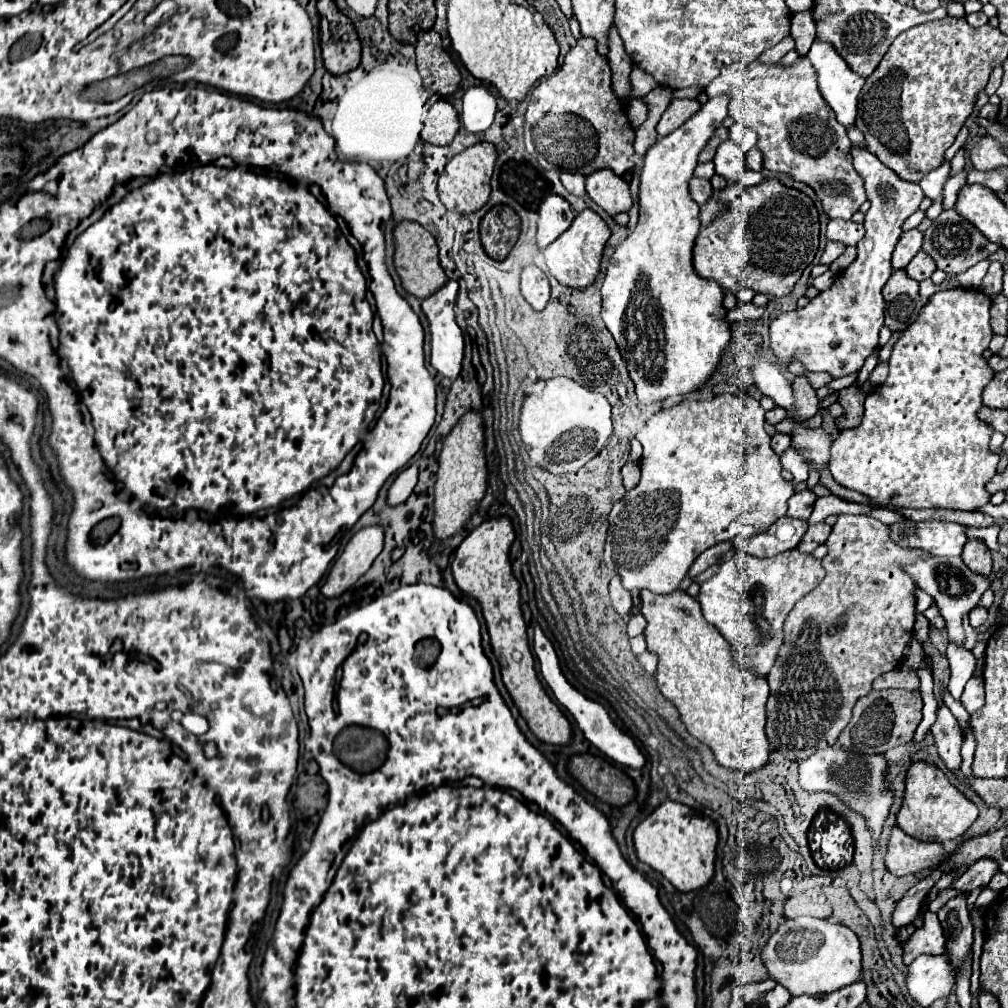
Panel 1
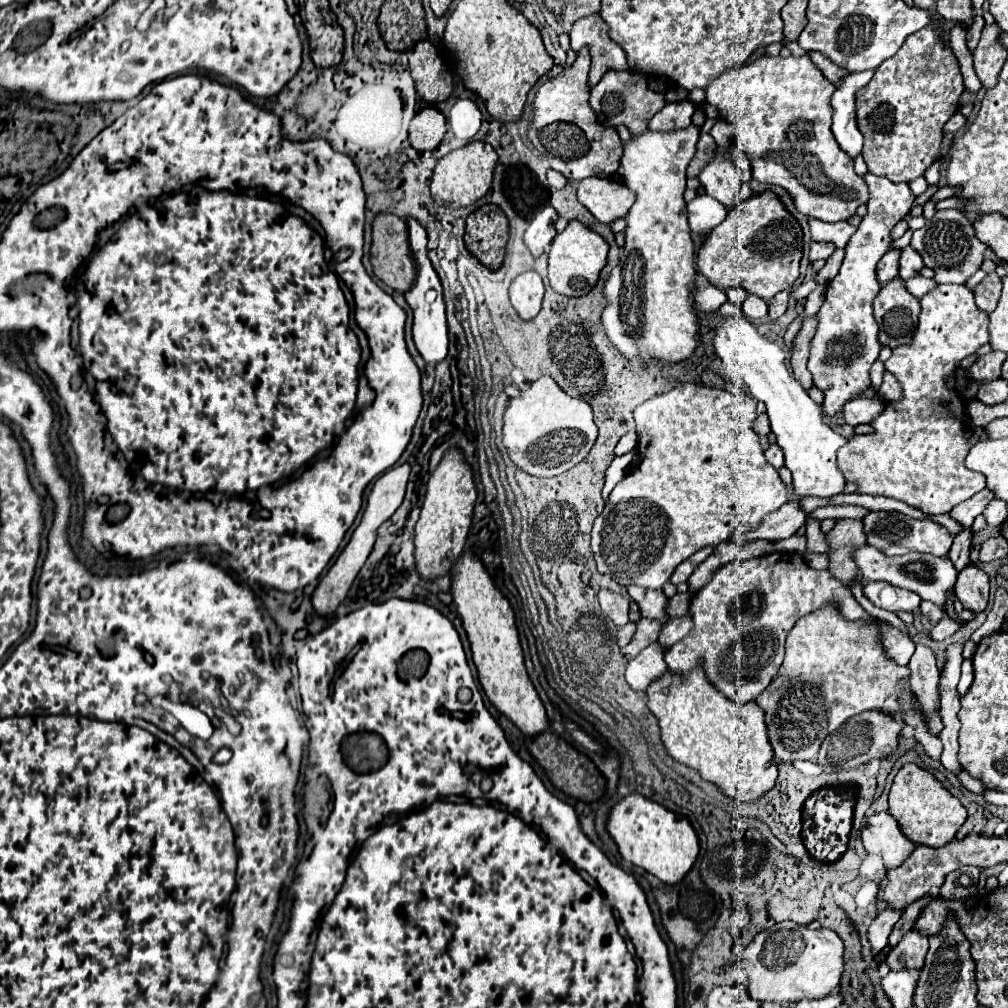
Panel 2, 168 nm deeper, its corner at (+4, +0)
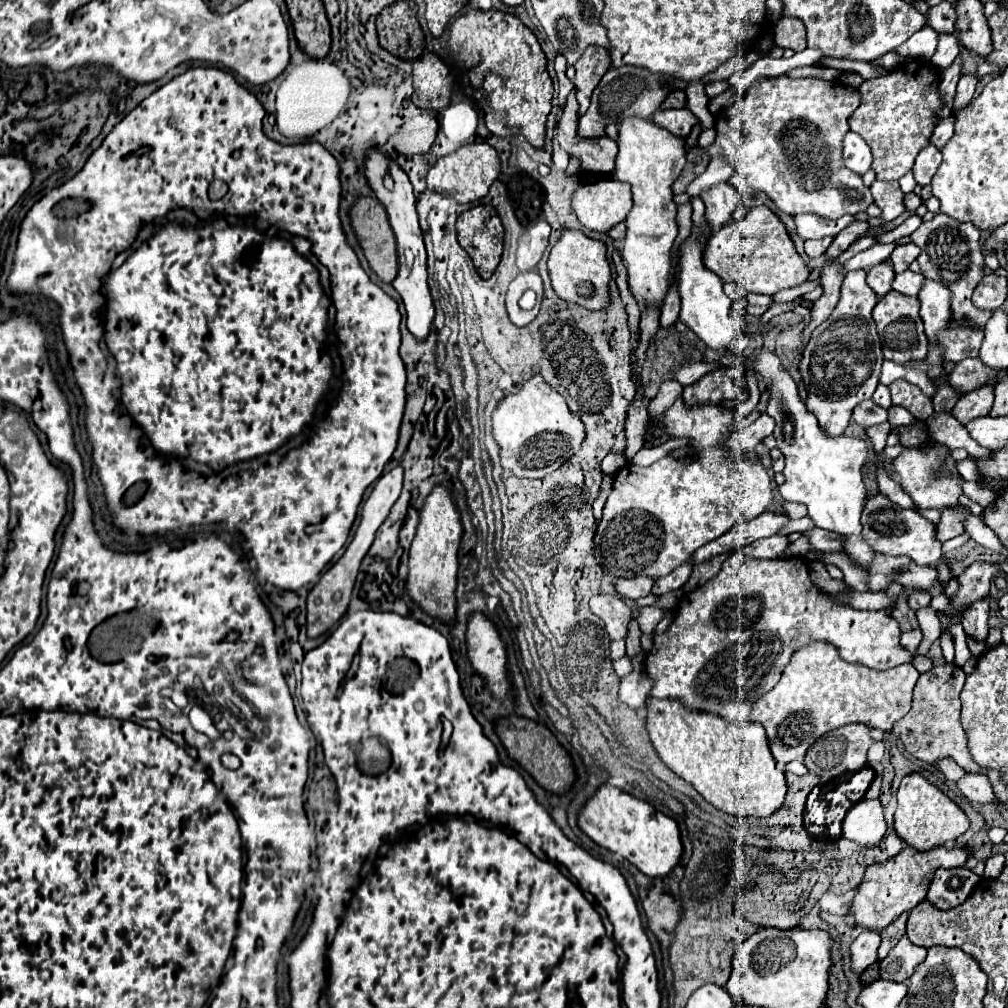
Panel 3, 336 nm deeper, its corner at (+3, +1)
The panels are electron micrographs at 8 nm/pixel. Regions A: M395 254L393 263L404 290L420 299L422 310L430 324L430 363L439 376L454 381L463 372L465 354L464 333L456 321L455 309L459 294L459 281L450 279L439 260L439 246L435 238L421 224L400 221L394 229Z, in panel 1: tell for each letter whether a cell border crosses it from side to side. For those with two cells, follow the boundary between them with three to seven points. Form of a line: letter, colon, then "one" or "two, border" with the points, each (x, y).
A: two, border (451, 279), (436, 290), (421, 300)

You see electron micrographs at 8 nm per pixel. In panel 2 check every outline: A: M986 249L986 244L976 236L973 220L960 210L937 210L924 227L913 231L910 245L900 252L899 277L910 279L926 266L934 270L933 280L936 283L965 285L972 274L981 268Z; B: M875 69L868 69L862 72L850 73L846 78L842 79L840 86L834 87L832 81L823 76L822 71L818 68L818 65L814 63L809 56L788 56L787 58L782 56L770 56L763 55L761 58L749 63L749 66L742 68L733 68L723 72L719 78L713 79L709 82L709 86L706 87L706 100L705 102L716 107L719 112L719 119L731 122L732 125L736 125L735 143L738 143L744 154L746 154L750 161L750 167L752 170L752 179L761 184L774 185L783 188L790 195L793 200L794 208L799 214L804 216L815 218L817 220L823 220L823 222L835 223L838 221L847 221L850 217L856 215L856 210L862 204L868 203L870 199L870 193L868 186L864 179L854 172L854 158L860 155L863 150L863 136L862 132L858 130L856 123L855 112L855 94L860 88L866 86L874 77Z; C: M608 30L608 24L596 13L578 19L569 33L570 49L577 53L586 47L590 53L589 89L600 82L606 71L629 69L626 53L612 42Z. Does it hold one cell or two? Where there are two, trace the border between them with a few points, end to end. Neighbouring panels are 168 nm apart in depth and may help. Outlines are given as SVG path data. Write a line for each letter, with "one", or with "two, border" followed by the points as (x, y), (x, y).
A: two, border (908, 245), (919, 255), (925, 265)
B: two, border (836, 87), (830, 99), (832, 109), (830, 128), (839, 147), (852, 160)
C: one

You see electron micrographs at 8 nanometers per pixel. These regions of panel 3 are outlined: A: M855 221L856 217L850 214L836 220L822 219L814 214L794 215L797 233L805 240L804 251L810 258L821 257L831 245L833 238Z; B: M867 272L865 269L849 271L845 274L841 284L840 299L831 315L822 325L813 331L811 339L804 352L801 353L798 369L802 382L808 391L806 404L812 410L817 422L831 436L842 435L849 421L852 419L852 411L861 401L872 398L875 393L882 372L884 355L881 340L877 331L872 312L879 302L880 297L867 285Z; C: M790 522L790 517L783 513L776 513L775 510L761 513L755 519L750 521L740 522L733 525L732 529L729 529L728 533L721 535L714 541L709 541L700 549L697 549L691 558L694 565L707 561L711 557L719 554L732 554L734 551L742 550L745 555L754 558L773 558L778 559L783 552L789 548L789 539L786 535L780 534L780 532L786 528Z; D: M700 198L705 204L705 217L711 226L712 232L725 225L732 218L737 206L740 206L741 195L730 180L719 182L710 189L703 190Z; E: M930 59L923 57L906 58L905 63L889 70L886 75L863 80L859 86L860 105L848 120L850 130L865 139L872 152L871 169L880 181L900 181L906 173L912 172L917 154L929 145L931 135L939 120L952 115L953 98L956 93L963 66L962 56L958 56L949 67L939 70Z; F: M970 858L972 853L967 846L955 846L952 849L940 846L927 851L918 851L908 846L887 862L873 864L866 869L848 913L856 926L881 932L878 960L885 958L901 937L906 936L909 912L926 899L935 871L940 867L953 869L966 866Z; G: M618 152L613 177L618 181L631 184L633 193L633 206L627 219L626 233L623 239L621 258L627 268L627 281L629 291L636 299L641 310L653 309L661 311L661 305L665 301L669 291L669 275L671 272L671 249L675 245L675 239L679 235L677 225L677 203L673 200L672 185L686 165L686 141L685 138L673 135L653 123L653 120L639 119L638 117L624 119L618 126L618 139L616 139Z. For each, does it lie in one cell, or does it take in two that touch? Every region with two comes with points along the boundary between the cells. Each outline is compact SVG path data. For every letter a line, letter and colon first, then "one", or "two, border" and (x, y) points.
A: two, border (832, 238), (824, 236), (822, 238), (805, 240)
B: one
C: two, border (779, 534), (759, 538), (741, 549)
D: one
E: two, border (941, 70), (939, 72), (939, 87), (943, 97), (943, 106), (939, 110), (941, 118)
F: two, border (908, 912), (903, 912), (880, 931)
G: one

